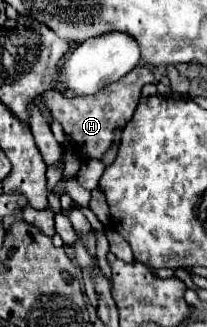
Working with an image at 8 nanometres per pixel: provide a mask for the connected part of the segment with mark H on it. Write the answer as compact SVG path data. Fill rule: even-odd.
M142 64L134 68L132 72L128 72L126 76L122 76L118 82L108 84L106 88L102 88L102 92L96 92L94 96L68 98L62 92L44 92L42 100L48 112L52 114L52 118L60 122L64 134L70 136L70 140L74 142L78 158L80 160L92 160L92 158L102 160L106 150L114 144L114 130L124 128L130 122L136 110L136 104L140 100L142 88L152 82L154 82L152 68Z

